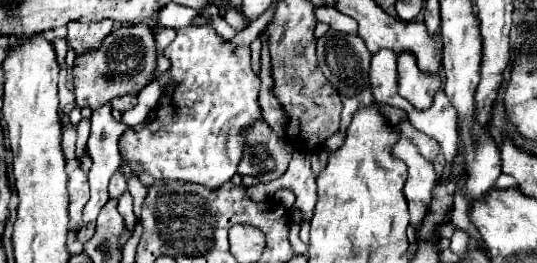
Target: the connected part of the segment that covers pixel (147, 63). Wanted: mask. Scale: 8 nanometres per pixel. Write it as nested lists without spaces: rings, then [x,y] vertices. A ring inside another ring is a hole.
[[[128,24],[128,26],[116,26],[104,40],[100,50],[92,50],[88,54],[82,54],[76,58],[74,64],[74,94],[76,94],[76,104],[80,108],[90,106],[92,110],[104,106],[106,102],[110,102],[116,96],[124,96],[124,94],[138,94],[154,76],[154,68],[156,68],[156,42],[154,42],[154,34],[150,32],[148,26],[144,24]]]

